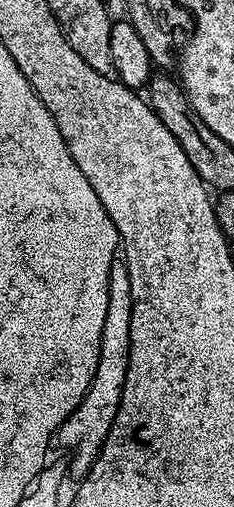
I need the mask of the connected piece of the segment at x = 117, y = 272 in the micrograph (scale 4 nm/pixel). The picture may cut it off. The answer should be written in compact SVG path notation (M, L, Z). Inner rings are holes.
M117 257L110 265L110 281L108 282L108 304L106 305L106 325L102 325L102 345L98 357L98 369L94 369L94 377L88 386L88 392L82 401L66 417L66 421L55 433L54 443L58 448L68 451L66 471L76 481L83 480L98 457L102 445L106 441L106 433L110 433L110 425L114 425L114 417L118 413L118 405L122 401L122 389L126 385L126 369L130 365L130 317L132 316L132 294L130 293L130 273L123 258Z

